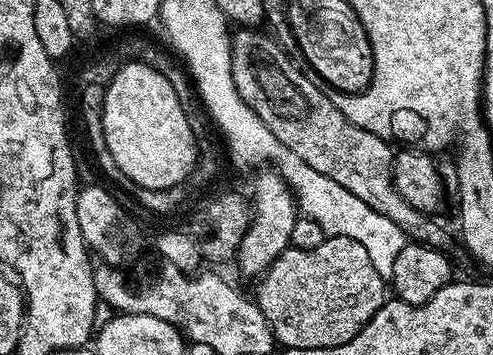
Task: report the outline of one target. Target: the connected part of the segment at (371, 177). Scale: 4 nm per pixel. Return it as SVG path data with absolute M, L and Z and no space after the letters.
M238 28L230 39L232 80L248 108L252 108L252 112L264 120L272 136L276 136L284 148L296 152L296 156L300 156L308 168L316 168L320 176L336 180L340 188L348 188L348 192L364 200L368 208L380 216L388 216L392 224L406 233L407 239L443 252L449 251L449 232L412 208L412 204L408 204L408 200L396 192L390 178L395 147L380 136L352 124L352 120L348 120L348 116L344 116L344 112L332 104L329 93L301 65L298 67L292 59L286 58L276 39L262 32L258 28Z

